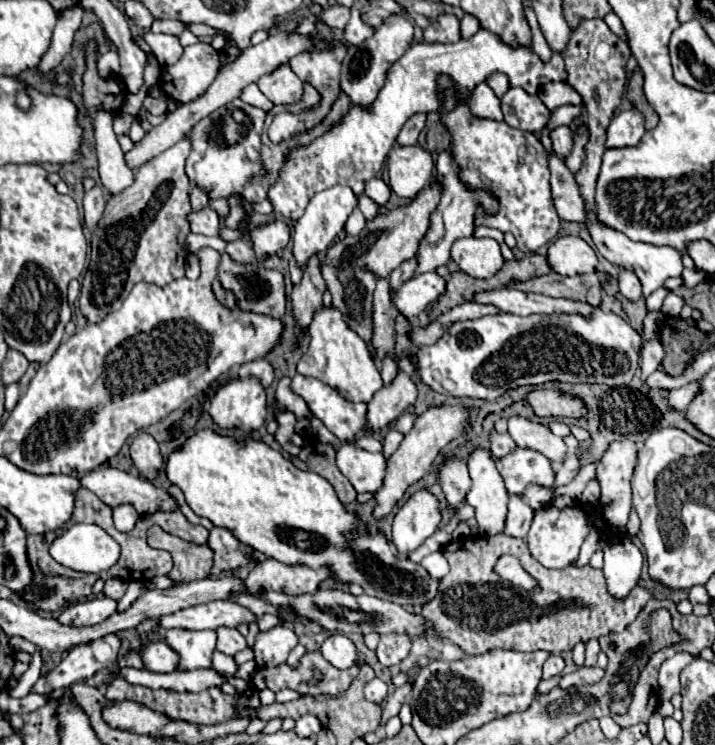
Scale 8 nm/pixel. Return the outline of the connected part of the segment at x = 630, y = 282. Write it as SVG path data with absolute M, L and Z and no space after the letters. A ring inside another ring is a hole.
M620 268L620 272L618 272L618 288L620 288L620 294L628 300L642 298L642 284L640 284L638 276L626 268Z

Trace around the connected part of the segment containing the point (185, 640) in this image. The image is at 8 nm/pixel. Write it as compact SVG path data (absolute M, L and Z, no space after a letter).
M168 629L164 631L164 639L180 654L178 670L208 668L212 664L210 660L216 648L214 630L192 632L192 630Z

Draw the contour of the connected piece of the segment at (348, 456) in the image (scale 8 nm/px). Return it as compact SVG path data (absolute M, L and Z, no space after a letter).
M342 444L336 454L340 472L350 480L356 492L376 492L384 480L384 454L372 454L352 444Z

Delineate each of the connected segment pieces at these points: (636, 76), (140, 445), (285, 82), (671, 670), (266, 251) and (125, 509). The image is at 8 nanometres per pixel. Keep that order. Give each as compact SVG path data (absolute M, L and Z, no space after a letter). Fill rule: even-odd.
M634 70L634 74L628 80L628 88L626 88L626 98L634 104L634 108L638 108L644 118L646 118L646 130L656 128L658 124L658 114L654 112L654 108L648 104L644 92L642 92L642 72Z
M140 434L138 438L134 438L134 442L130 444L130 456L138 472L148 480L156 480L158 472L164 468L160 448L150 434Z
M290 66L262 76L258 80L258 88L274 104L296 104L302 100L304 94L304 82L290 70Z
M678 652L662 664L658 675L660 700L670 700L674 694L680 693L680 670L692 660L694 656L690 652Z
M278 220L266 224L266 226L254 228L252 232L248 230L248 224L242 224L242 228L246 230L246 236L252 240L254 250L256 250L258 256L270 256L276 250L284 248L288 244L288 240L290 240L288 226L278 222Z
M130 504L114 508L114 524L120 532L130 532L138 518L140 518L140 514Z

